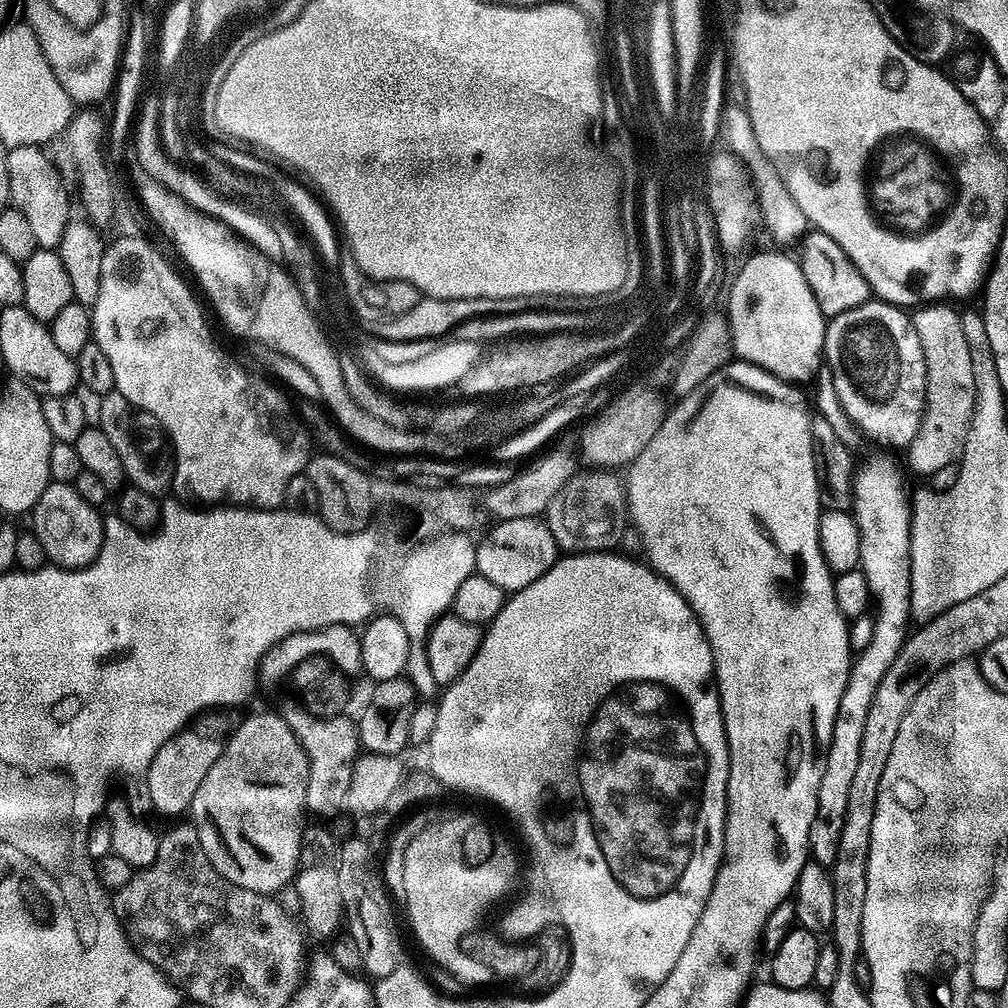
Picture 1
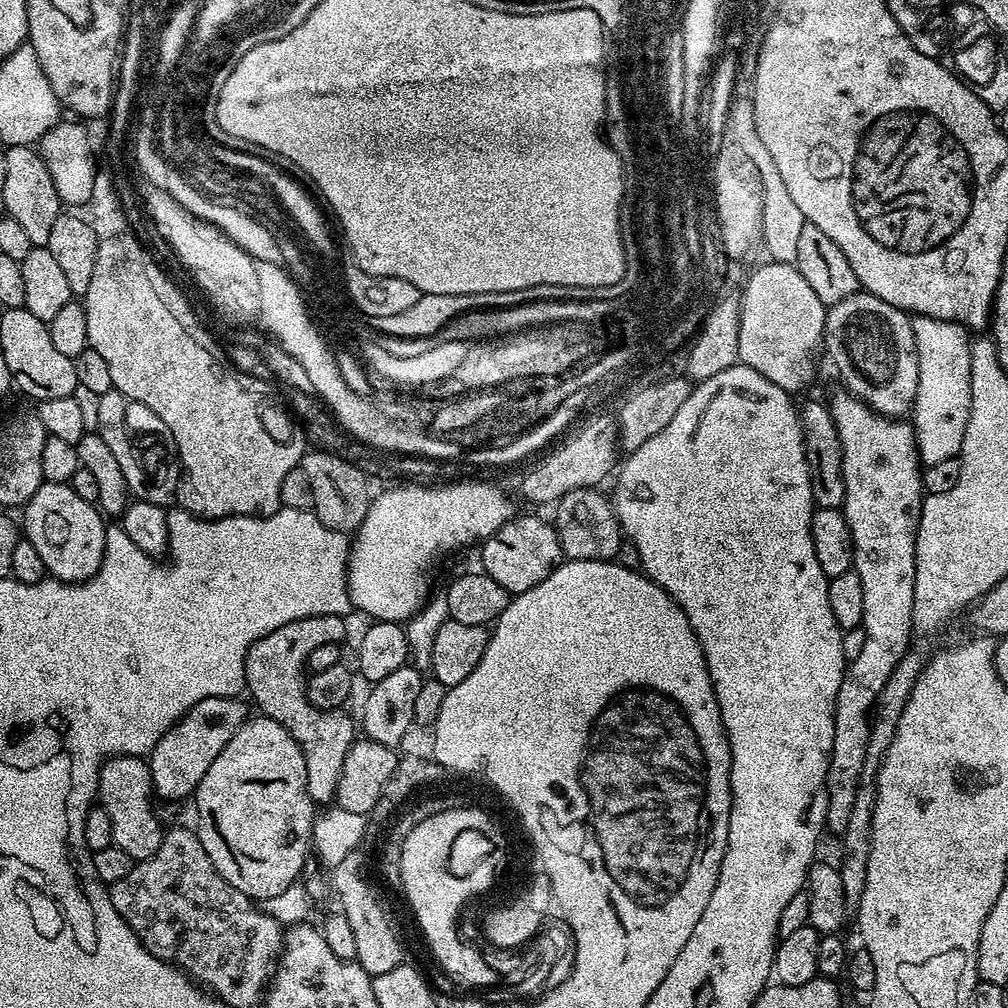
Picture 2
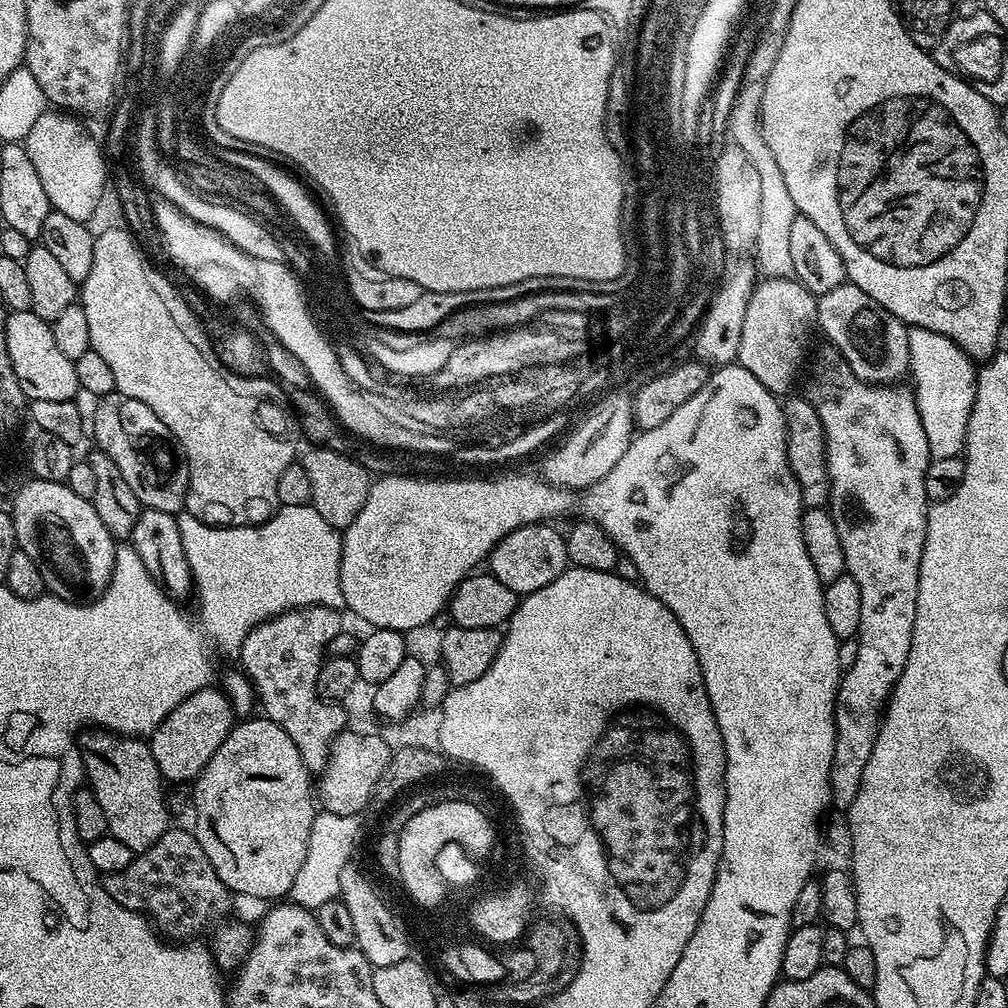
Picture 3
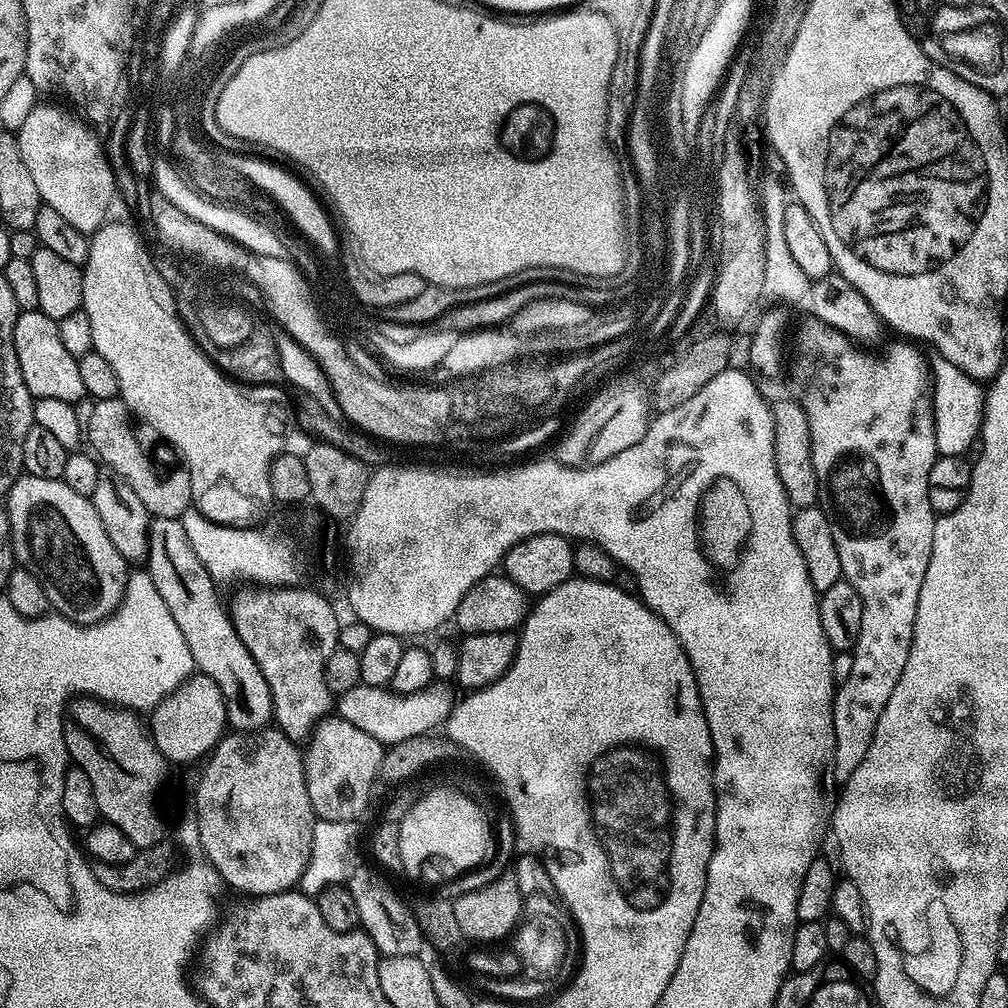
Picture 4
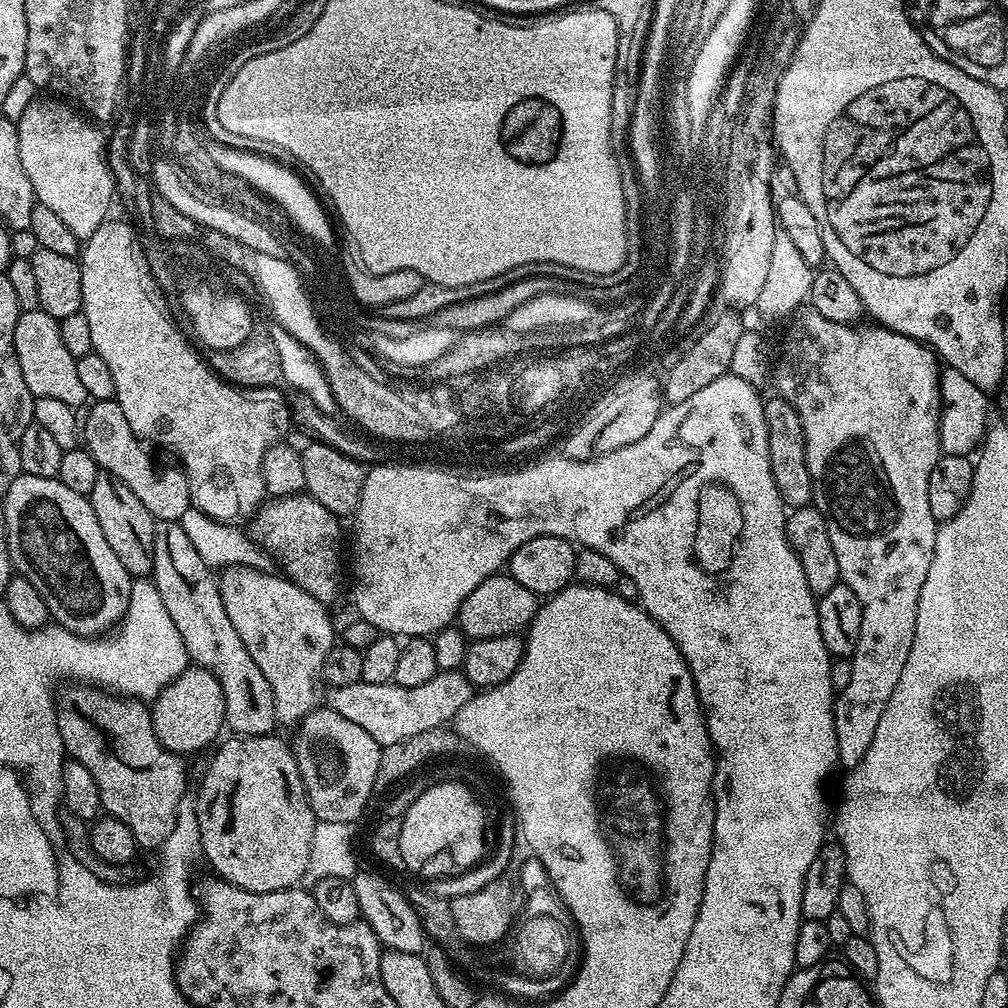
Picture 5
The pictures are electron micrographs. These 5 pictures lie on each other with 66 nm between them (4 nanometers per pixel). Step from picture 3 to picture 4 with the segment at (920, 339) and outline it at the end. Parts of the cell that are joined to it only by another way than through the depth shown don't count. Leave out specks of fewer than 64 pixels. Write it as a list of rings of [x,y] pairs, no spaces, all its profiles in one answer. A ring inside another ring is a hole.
[[[933,355],[930,360],[930,395],[932,398],[932,418],[934,420],[934,438],[936,450],[942,456],[962,456],[969,450],[968,447],[977,443],[980,434],[980,423],[984,420],[984,394],[985,389],[981,381],[970,378],[954,362],[945,356]]]

